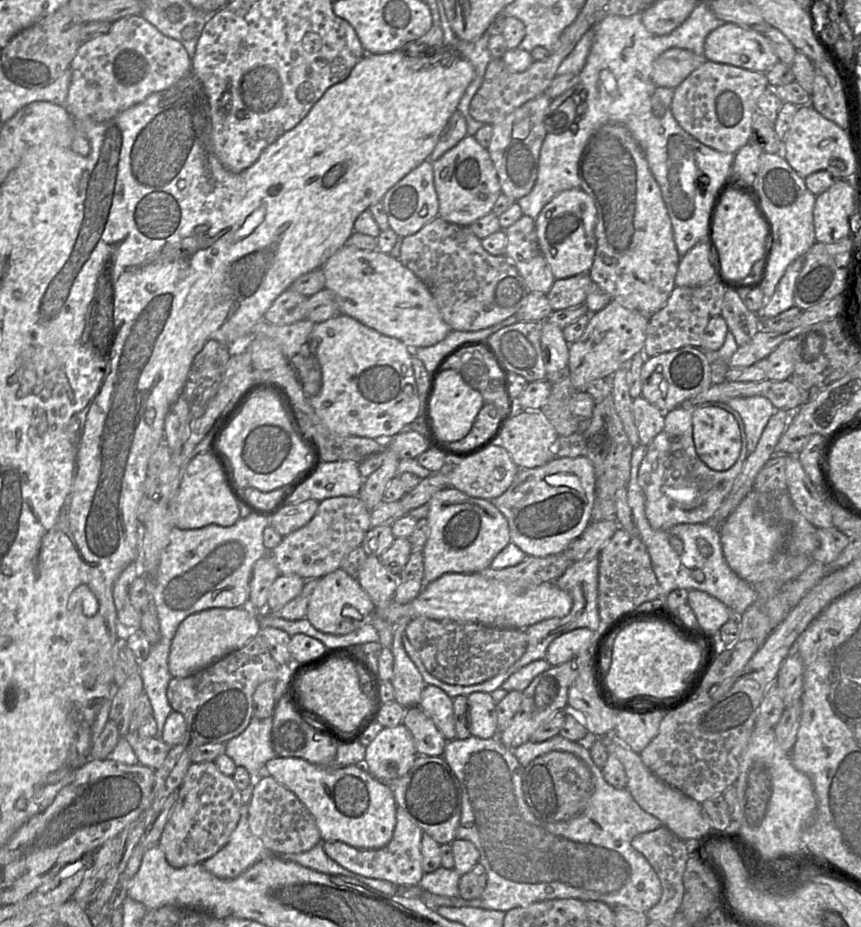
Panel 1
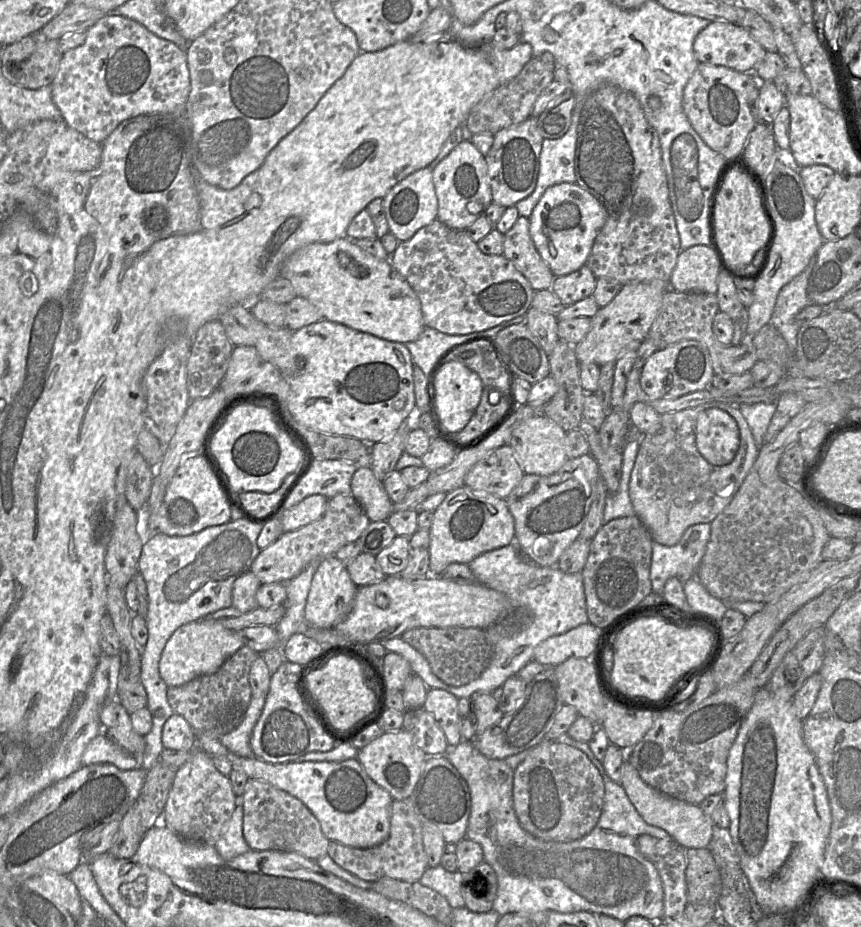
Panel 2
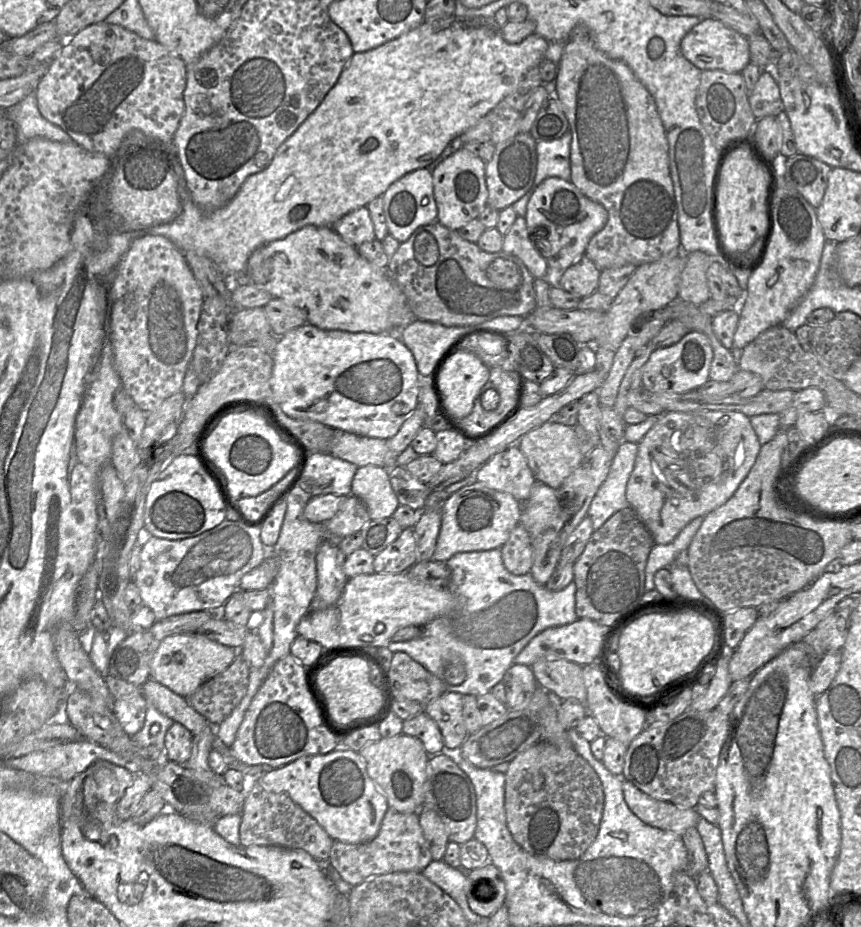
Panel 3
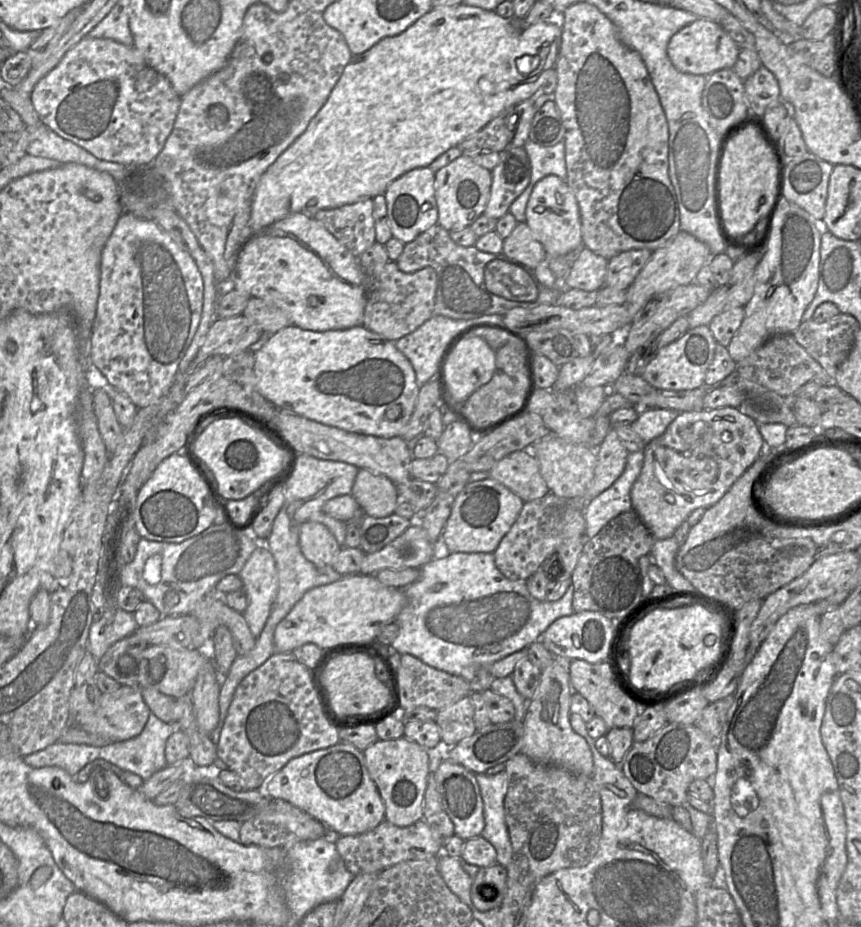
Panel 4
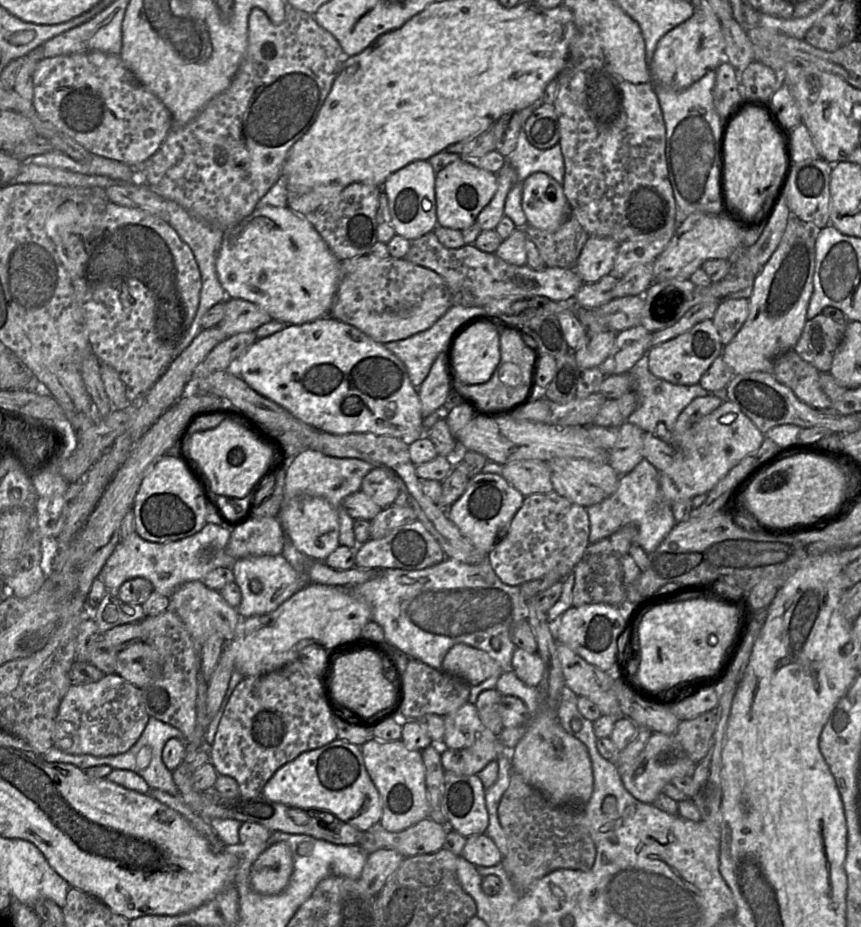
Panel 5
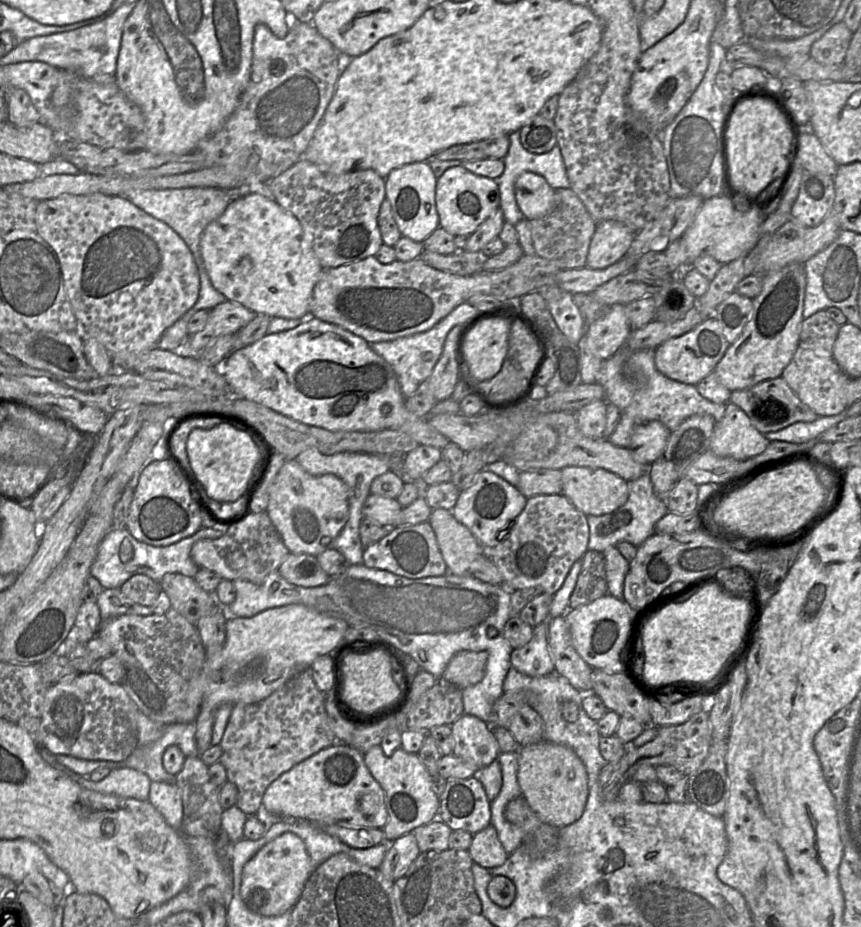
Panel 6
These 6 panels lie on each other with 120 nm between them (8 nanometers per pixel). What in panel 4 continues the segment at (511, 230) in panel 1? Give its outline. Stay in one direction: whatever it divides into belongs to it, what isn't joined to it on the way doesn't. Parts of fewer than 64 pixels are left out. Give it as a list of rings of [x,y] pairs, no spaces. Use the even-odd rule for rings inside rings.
[[[517,222],[510,235],[503,239],[502,253],[531,270],[534,270],[541,261],[546,259],[544,248],[539,241],[535,240],[531,229],[525,222]]]

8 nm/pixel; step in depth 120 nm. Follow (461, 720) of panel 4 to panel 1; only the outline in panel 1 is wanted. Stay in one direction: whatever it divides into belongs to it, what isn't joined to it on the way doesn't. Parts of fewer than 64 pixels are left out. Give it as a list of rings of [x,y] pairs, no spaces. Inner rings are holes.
[[[426,685],[421,694],[419,708],[433,720],[447,741],[457,738],[453,699],[442,689]]]

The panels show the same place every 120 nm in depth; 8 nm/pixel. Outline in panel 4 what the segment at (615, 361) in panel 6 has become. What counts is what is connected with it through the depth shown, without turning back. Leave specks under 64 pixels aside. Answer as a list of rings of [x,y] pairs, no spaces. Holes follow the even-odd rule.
[[[652,408],[639,414],[630,426],[645,444],[661,436],[680,412],[672,409]]]

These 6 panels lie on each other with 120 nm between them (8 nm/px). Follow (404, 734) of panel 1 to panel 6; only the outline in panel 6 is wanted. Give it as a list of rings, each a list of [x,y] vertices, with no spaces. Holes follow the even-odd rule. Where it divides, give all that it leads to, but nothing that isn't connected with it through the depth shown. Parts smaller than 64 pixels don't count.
[[[380,745],[371,747],[364,755],[364,763],[373,778],[382,787],[385,794],[385,806],[387,809],[387,822],[382,828],[386,840],[396,840],[408,834],[413,829],[432,821],[439,811],[440,800],[434,791],[430,776],[415,753],[405,751],[402,747],[396,749],[391,755],[385,755]]]

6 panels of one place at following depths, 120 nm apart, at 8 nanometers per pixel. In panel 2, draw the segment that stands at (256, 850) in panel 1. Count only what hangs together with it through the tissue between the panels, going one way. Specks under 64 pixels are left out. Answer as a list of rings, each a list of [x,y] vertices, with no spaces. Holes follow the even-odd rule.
[[[242,795],[237,797],[236,805],[230,820],[214,844],[219,855],[225,860],[231,860],[251,850],[243,837]]]

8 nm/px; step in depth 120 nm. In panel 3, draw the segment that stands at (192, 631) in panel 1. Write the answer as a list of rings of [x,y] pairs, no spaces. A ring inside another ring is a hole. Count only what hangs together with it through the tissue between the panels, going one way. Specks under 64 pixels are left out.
[[[180,633],[160,643],[150,662],[150,678],[186,698],[203,683],[228,668],[237,654],[238,649],[224,646],[203,634]]]

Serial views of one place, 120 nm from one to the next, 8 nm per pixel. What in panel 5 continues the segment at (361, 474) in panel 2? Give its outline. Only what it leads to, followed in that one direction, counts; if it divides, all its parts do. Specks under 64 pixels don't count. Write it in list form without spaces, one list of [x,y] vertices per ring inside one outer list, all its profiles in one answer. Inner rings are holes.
[[[374,468],[363,478],[360,491],[384,509],[394,505],[401,489],[385,470]]]

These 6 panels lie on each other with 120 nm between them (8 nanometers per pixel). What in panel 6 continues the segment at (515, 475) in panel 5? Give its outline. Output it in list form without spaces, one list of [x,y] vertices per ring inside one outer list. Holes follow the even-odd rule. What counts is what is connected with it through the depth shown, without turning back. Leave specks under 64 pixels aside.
[[[559,469],[522,471],[517,488],[527,499],[535,495],[562,494],[562,472]]]

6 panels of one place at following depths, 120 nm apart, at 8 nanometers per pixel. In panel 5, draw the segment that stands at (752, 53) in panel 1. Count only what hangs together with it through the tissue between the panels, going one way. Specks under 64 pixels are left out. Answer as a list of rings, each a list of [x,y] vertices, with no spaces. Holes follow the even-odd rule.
[[[696,8],[693,15],[660,38],[649,66],[652,79],[674,90],[684,90],[724,61],[725,40],[720,20],[709,8]]]

